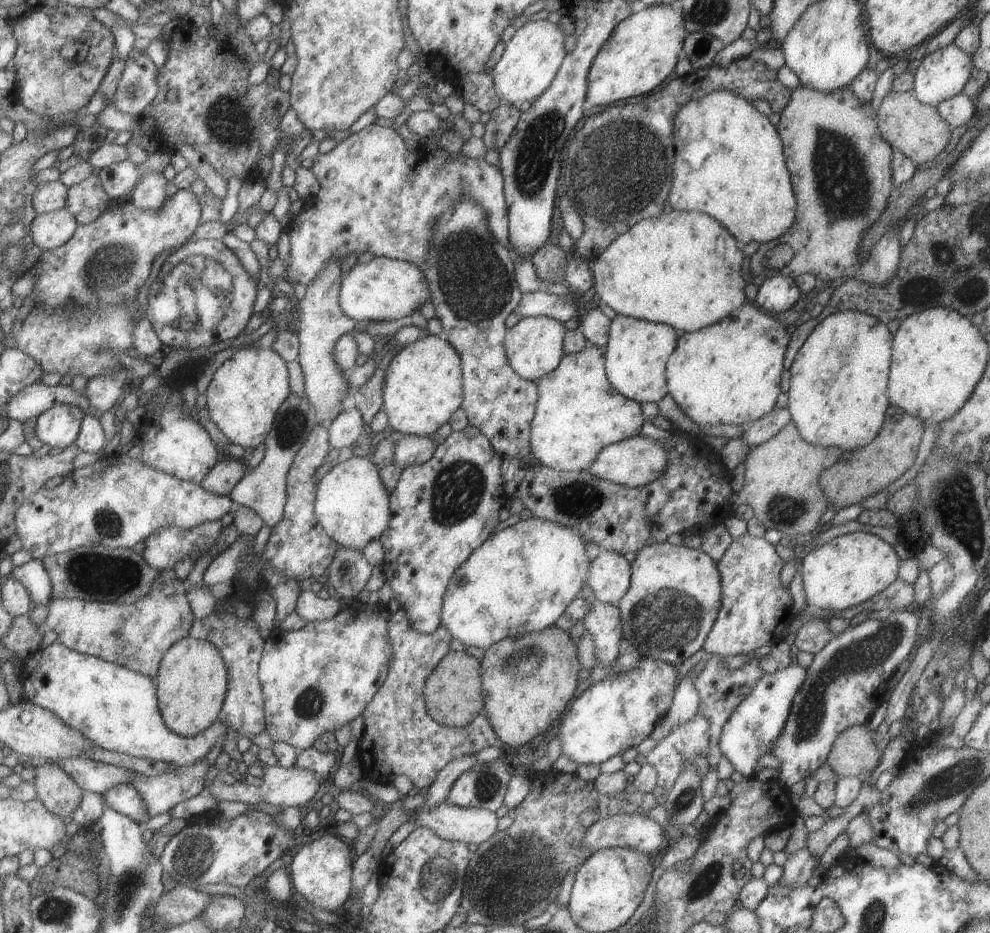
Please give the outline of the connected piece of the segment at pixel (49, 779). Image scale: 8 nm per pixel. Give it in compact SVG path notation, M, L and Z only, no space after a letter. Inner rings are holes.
M49 761L33 770L35 781L32 785L36 799L54 816L59 818L70 816L81 798L81 790L75 782L60 770L58 765Z

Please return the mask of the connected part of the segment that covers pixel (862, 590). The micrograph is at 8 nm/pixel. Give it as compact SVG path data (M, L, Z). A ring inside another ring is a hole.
M851 532L843 536L837 536L819 548L811 550L798 560L798 569L803 581L803 591L808 608L815 608L828 611L843 611L851 606L866 605L872 596L877 595L897 579L899 558L894 548L883 542L875 534L867 532Z

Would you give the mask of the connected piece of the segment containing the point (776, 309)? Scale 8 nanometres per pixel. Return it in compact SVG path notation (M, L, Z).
M773 276L757 288L754 301L765 312L777 314L791 308L801 295L793 279Z

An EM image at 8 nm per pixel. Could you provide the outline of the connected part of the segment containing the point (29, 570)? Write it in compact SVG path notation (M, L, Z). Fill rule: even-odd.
M30 559L22 566L13 566L10 576L13 576L27 590L30 600L35 605L47 605L51 601L50 579L41 561Z

